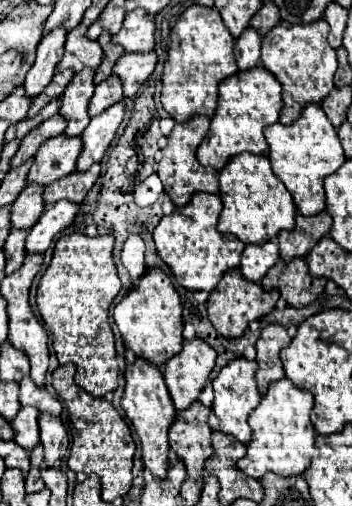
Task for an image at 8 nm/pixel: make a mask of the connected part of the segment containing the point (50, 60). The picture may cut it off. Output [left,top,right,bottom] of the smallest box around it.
[25,26,67,98]

